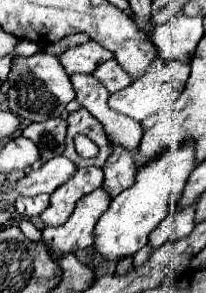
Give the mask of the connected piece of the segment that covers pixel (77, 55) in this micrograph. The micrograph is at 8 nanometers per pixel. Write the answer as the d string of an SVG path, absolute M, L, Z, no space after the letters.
M90 39L82 45L66 49L66 53L62 53L58 59L62 61L64 69L72 75L72 73L94 73L96 67L112 59L112 55L100 43L94 43Z

